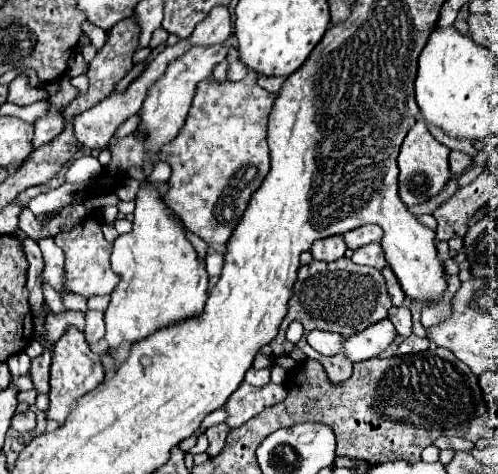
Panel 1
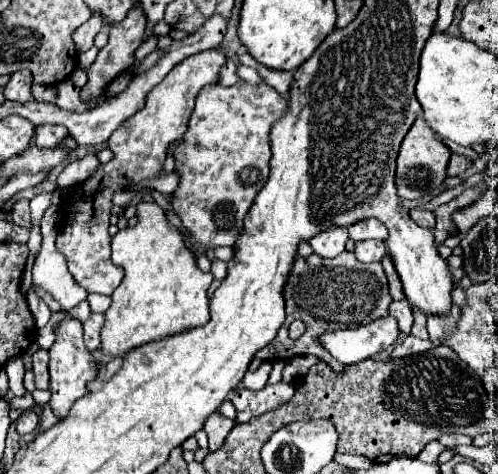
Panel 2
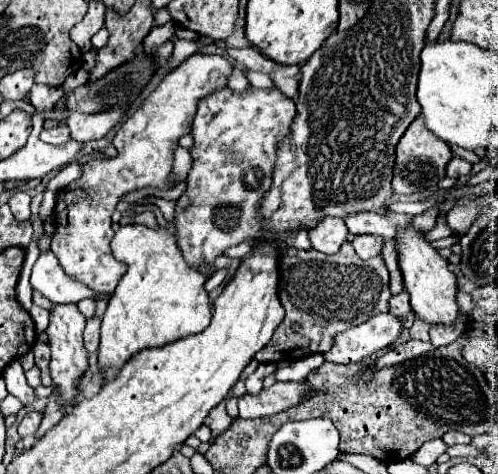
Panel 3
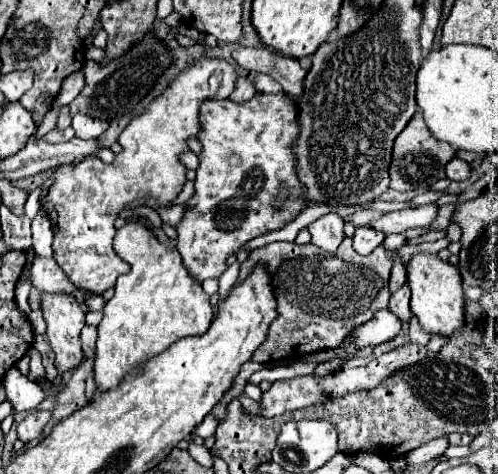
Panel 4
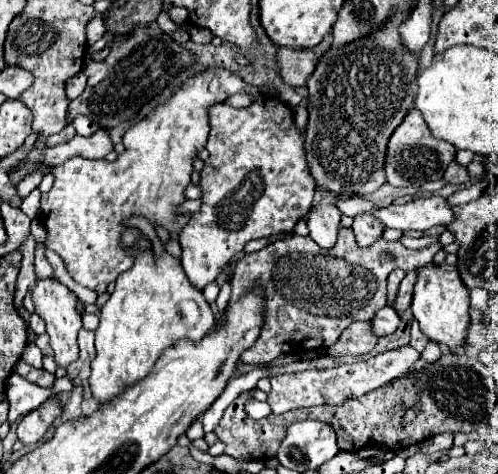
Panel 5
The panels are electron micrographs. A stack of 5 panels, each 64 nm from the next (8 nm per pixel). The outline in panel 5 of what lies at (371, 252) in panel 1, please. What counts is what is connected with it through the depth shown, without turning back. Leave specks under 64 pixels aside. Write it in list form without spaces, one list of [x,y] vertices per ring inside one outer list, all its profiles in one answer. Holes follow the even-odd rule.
[[[360,212],[354,216],[352,230],[356,234],[356,242],[360,246],[370,246],[376,238],[382,236],[382,224],[372,212]]]

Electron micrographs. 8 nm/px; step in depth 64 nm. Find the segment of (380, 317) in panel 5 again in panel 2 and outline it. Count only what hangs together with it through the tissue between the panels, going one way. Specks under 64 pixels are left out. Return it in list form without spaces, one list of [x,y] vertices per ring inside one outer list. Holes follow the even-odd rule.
[[[384,316],[354,330],[326,332],[324,336],[320,336],[320,342],[338,362],[346,366],[362,362],[386,350],[398,340],[398,334],[400,328],[396,320],[392,316]]]

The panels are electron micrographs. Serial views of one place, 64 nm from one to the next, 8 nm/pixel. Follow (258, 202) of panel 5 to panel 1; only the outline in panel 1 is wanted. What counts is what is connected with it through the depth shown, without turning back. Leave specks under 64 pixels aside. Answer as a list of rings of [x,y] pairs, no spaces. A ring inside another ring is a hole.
[[[252,72],[240,82],[204,80],[198,84],[184,128],[160,150],[160,160],[172,166],[170,190],[164,202],[180,216],[186,228],[210,246],[228,244],[252,194],[268,174],[266,128],[274,102],[276,94],[258,86]]]

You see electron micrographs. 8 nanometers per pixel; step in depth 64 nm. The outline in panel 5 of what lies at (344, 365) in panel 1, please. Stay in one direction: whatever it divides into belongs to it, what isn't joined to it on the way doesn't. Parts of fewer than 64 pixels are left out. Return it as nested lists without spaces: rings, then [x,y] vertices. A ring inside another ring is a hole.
[[[340,226],[340,230],[338,230],[338,242],[336,242],[332,248],[320,248],[310,236],[296,236],[296,234],[294,234],[294,236],[286,238],[286,240],[278,240],[278,242],[274,242],[274,244],[270,244],[270,246],[258,250],[258,252],[246,254],[242,260],[238,260],[238,264],[236,264],[236,268],[234,268],[234,276],[232,276],[232,282],[230,282],[230,284],[232,284],[230,304],[232,304],[232,300],[234,300],[234,302],[240,300],[248,290],[254,288],[254,284],[258,284],[260,290],[264,292],[264,324],[262,324],[262,330],[260,330],[260,336],[258,336],[256,344],[252,344],[250,348],[246,348],[246,350],[242,352],[242,362],[246,362],[246,364],[270,364],[270,362],[272,362],[274,358],[278,358],[280,354],[296,354],[296,352],[300,352],[300,350],[326,348],[326,346],[334,344],[334,342],[338,340],[338,336],[342,334],[342,330],[348,328],[352,322],[356,322],[356,320],[372,320],[372,316],[376,314],[376,310],[380,310],[380,308],[386,306],[386,278],[388,278],[388,274],[390,274],[394,268],[412,270],[412,268],[416,268],[416,266],[424,266],[426,262],[432,262],[432,258],[434,258],[434,254],[436,254],[438,250],[440,250],[440,244],[438,244],[438,242],[434,242],[432,246],[428,246],[428,248],[424,248],[424,250],[410,250],[410,248],[402,246],[400,242],[388,242],[388,240],[384,240],[384,238],[376,240],[376,242],[374,242],[372,246],[368,246],[368,248],[362,248],[362,246],[356,244],[356,238],[354,238],[352,228]],[[384,250],[392,252],[396,258],[394,258],[392,262],[382,262],[378,256],[380,256],[380,252],[384,252]]]

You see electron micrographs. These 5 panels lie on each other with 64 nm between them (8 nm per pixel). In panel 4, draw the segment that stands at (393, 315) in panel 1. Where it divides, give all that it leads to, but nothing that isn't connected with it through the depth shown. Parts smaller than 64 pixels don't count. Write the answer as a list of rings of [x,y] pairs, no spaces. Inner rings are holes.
[[[408,282],[396,290],[390,298],[390,306],[388,306],[402,322],[408,322],[412,318],[412,312],[410,312],[410,286]]]

